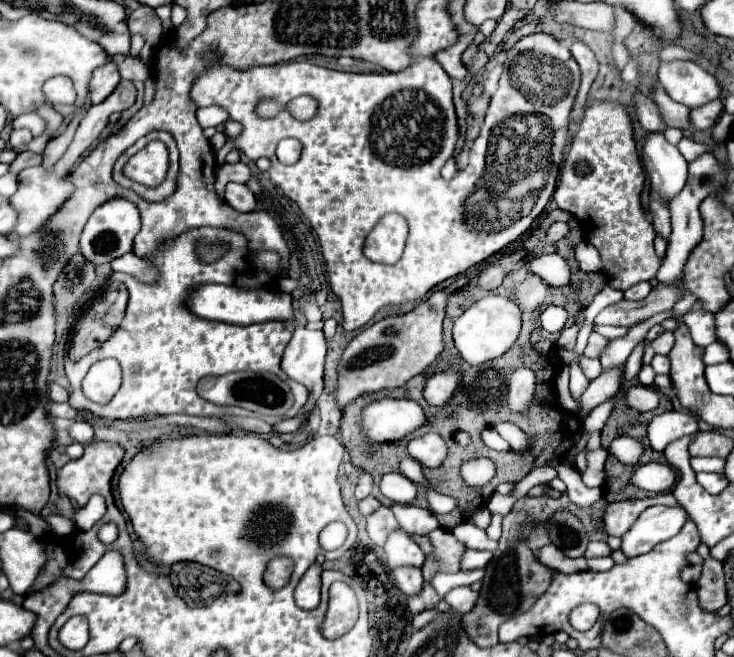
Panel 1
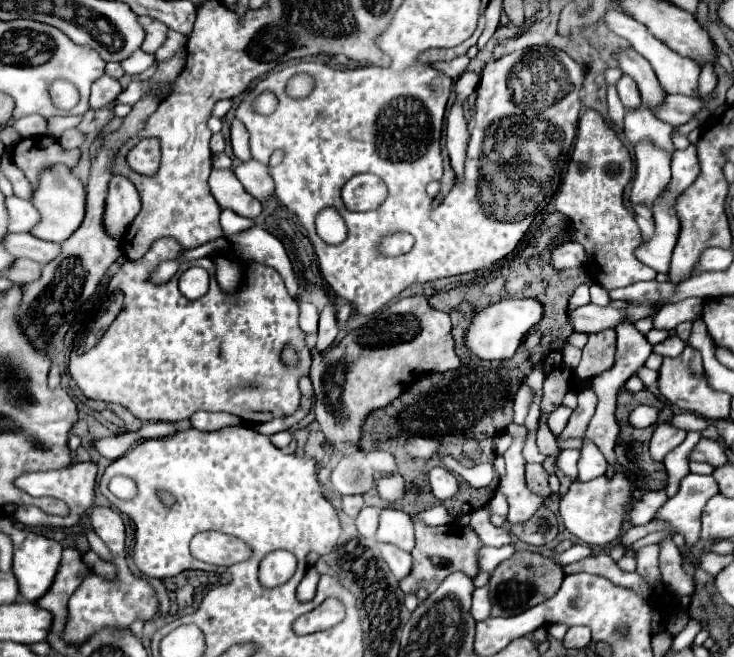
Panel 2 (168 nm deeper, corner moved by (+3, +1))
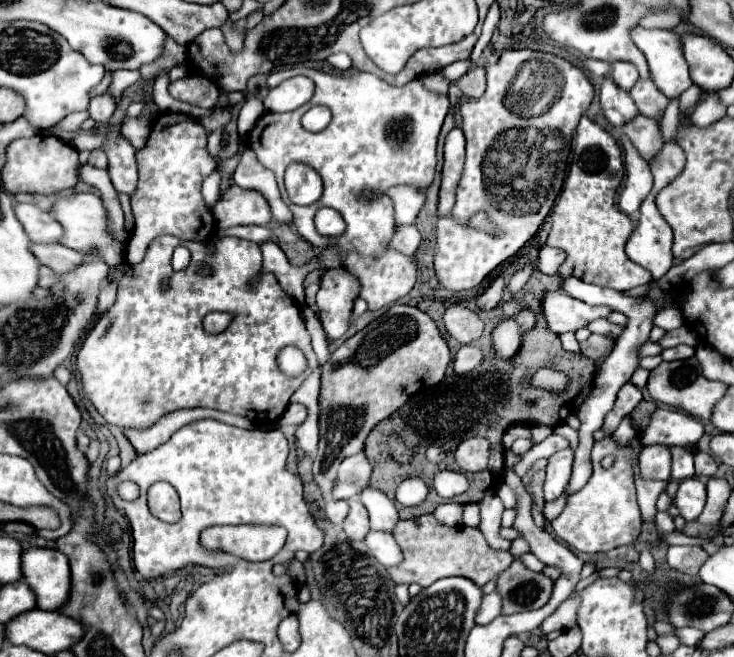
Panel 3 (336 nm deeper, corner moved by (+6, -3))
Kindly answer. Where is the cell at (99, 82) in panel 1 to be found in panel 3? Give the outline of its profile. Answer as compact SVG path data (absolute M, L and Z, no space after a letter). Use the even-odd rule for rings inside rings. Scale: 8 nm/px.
M99 94L95 98L91 98L89 102L89 114L95 122L99 124L107 124L109 118L113 116L115 112L115 102L111 102L111 96L107 94Z

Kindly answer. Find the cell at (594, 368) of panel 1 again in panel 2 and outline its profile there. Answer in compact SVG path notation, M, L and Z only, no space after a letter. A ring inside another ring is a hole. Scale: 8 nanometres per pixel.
M566 344L566 346L564 346L564 350L562 350L564 366L568 366L570 370L574 370L574 368L580 364L580 354L582 354L582 350L580 350L580 348L574 348L574 346Z

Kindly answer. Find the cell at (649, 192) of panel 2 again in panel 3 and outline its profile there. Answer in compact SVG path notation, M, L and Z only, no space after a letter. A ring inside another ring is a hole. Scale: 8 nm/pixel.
M637 114L633 120L621 126L621 132L633 142L633 146L641 152L645 160L651 160L651 154L663 146L663 138L659 134L659 126L653 118Z

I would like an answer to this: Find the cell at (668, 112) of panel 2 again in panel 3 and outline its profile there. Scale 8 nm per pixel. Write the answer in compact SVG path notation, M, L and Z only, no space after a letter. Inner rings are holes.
M637 80L631 88L631 98L635 100L635 106L641 114L647 114L651 118L659 118L669 104L669 100L657 90L657 86L651 80Z

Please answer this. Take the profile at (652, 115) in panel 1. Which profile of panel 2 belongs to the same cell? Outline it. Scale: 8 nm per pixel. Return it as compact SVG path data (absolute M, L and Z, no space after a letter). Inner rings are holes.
M624 74L624 76L618 80L616 88L618 88L620 100L622 100L622 104L624 104L626 110L636 110L636 108L640 106L640 94L638 94L638 88L636 88L636 84L634 84L632 78L628 78L628 76Z

